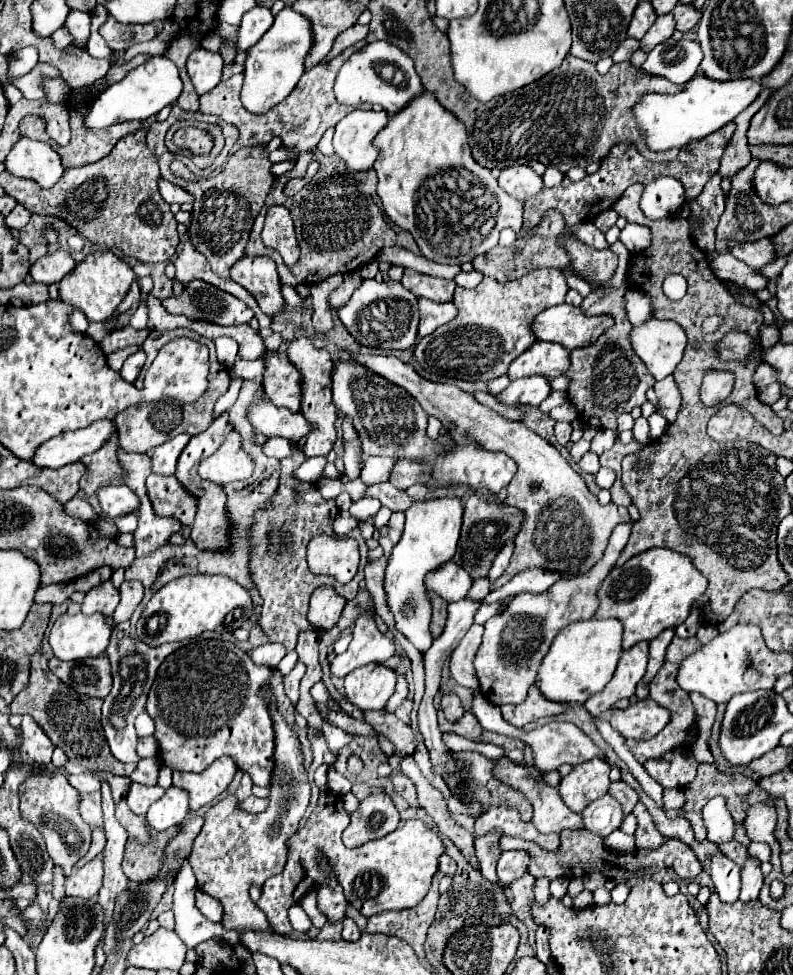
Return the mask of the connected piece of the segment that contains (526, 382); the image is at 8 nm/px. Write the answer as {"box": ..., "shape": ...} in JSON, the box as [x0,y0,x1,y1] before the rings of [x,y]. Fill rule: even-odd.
{"box":[498,376,552,404],"shape":[[[526,376],[512,380],[510,386],[498,396],[504,404],[540,404],[552,392],[548,376]]]}

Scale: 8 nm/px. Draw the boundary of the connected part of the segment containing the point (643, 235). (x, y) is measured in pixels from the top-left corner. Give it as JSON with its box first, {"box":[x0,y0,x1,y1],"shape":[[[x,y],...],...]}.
{"box":[620,224,652,254],"shape":[[[626,224],[622,234],[620,234],[620,242],[632,252],[632,254],[640,254],[644,252],[650,242],[652,242],[652,234],[648,226],[640,226],[640,224]]]}

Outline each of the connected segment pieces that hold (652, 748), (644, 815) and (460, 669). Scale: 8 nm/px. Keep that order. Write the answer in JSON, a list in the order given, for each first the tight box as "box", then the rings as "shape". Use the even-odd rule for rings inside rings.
[{"box":[628,636,700,764],"shape":[[[674,636],[672,644],[668,646],[668,652],[666,652],[666,662],[664,666],[660,668],[660,672],[654,676],[654,680],[650,682],[650,698],[654,702],[658,702],[660,706],[668,708],[670,712],[670,722],[664,726],[664,730],[660,730],[654,738],[646,740],[646,742],[640,742],[640,740],[628,740],[628,748],[630,752],[634,754],[634,758],[644,764],[646,760],[660,760],[664,758],[664,754],[672,752],[672,750],[678,750],[678,748],[686,748],[688,746],[688,740],[696,728],[696,712],[694,712],[694,706],[690,704],[690,698],[688,698],[688,692],[684,692],[678,682],[676,682],[676,676],[678,676],[678,668],[682,664],[682,660],[686,656],[690,656],[692,652],[696,652],[700,648],[700,640],[698,638],[678,638]]]},{"box":[632,802,666,848],"shape":[[[638,802],[632,810],[632,814],[638,820],[638,830],[634,832],[636,836],[636,846],[638,848],[658,848],[666,838],[656,830],[650,814],[646,812],[646,806],[642,802]]]},{"box":[450,626,482,690],"shape":[[[472,626],[464,638],[460,640],[460,644],[456,646],[456,650],[452,652],[450,656],[450,674],[452,678],[470,688],[470,690],[480,690],[478,688],[478,680],[476,680],[476,672],[474,672],[474,666],[472,666],[472,658],[474,658],[474,652],[478,650],[480,646],[480,638],[482,638],[482,626]]]}]

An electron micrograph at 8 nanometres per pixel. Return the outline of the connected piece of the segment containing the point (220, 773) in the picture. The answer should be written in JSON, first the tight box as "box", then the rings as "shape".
{"box":[172,756,238,810],"shape":[[[220,756],[204,772],[174,772],[172,784],[188,790],[190,810],[198,810],[220,796],[238,772],[236,762],[230,756]]]}

